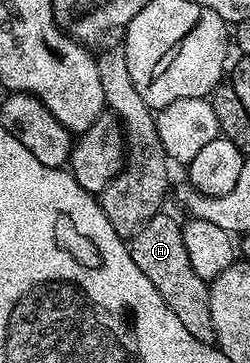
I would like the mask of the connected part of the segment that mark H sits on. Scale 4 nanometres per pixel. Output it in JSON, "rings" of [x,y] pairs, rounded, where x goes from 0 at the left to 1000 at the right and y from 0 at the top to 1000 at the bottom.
{"rings":[[[636,587],[540,642],[512,672],[524,708],[556,744],[588,760],[588,774],[636,796],[636,818],[668,829],[684,862],[732,884],[748,917],[780,928],[780,939],[852,945],[868,920],[844,895],[844,851],[836,848],[836,780],[764,741],[764,719],[748,711],[748,683],[732,678],[728,617],[704,614],[664,587]]]}

